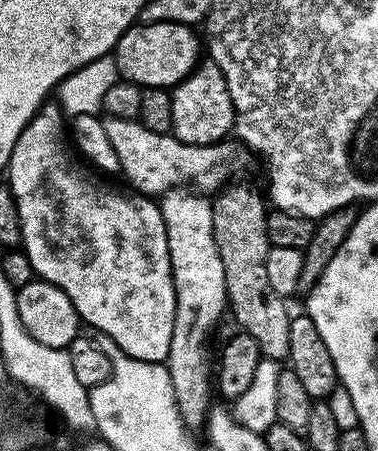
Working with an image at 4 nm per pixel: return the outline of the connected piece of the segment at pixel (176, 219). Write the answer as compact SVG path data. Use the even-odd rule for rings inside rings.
M180 188L178 190L168 190L162 195L159 202L159 211L165 220L165 236L169 240L169 260L171 261L171 275L173 276L173 284L175 285L175 315L173 316L173 340L169 340L169 352L167 353L166 366L169 368L169 376L173 380L173 392L177 400L177 408L179 415L183 421L183 425L188 428L194 426L202 427L206 423L209 409L212 407L211 390L213 394L213 382L207 379L207 333L214 328L219 322L219 317L225 314L229 303L227 300L227 289L225 288L225 264L221 264L221 252L217 252L217 240L213 240L213 212L211 211L212 199L204 196L202 193L196 192L191 188Z

